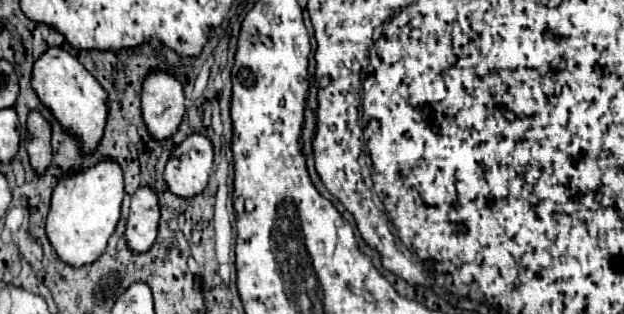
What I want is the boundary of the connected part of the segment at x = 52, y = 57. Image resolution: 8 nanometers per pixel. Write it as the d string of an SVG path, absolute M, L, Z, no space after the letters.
M60 47L48 49L32 69L32 89L44 107L52 111L56 121L64 125L64 131L72 133L72 137L80 143L80 153L88 155L98 149L108 119L108 95L76 57Z

